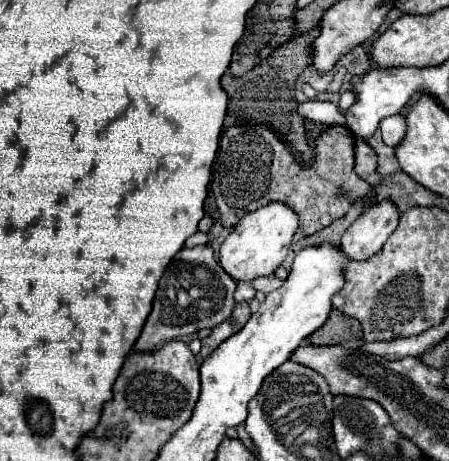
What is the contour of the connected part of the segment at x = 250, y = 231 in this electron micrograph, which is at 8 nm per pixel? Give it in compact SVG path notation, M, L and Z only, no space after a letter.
M272 202L268 206L262 206L246 214L236 224L232 234L222 242L220 266L230 274L234 282L240 282L240 280L250 282L258 276L274 274L274 270L284 262L296 230L298 230L298 218L292 208L284 206L282 202Z

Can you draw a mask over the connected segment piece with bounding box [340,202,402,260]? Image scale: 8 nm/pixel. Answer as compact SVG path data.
M392 202L372 204L342 236L342 250L350 260L366 260L376 254L400 222L400 210Z

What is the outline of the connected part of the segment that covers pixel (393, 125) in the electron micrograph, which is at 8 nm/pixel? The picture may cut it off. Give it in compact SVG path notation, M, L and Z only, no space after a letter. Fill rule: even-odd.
M394 114L394 116L388 116L380 122L380 130L382 130L382 138L384 138L384 144L388 146L396 146L404 134L406 134L406 122L404 122L404 116L402 114Z

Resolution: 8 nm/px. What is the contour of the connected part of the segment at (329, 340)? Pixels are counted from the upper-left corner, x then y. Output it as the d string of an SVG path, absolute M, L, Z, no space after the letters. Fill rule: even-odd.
M332 310L328 322L320 330L316 330L316 334L308 338L308 342L326 346L326 344L340 344L340 342L348 342L356 338L362 338L360 322L356 322L356 318L346 316L340 310Z

